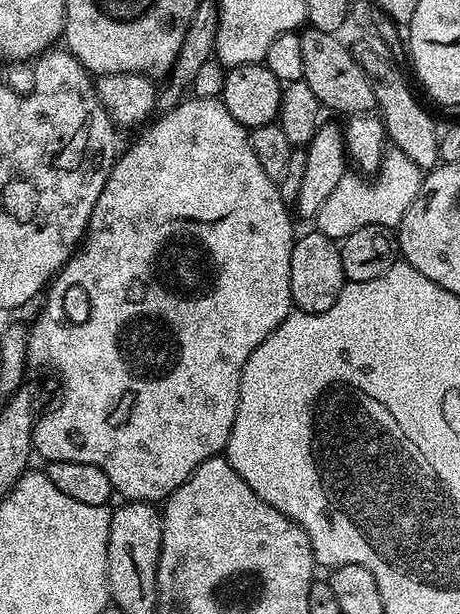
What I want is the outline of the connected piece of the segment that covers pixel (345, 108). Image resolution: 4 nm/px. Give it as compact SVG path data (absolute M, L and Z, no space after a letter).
M305 27L300 33L300 51L303 53L302 79L325 109L351 115L367 115L376 107L375 94L362 67L354 60L351 49L335 33Z

